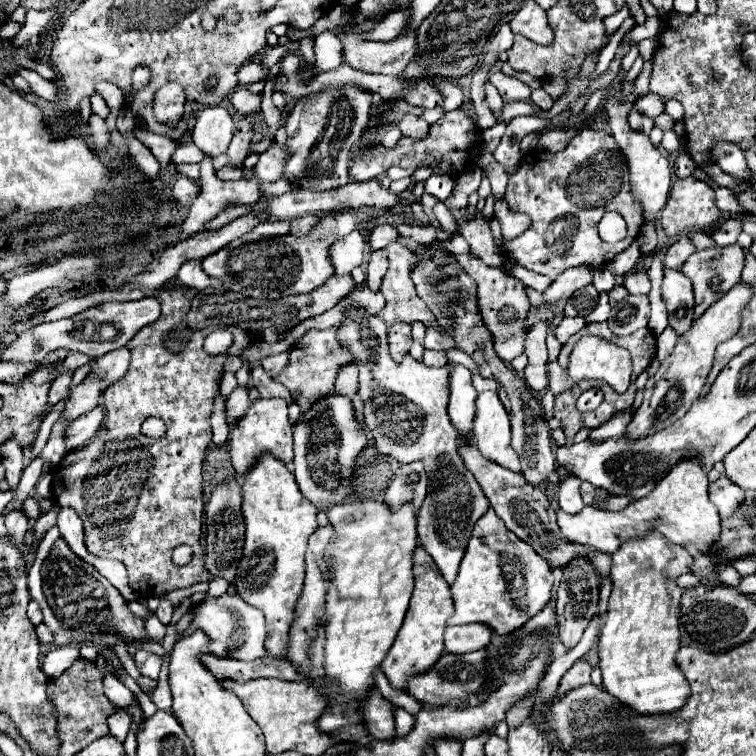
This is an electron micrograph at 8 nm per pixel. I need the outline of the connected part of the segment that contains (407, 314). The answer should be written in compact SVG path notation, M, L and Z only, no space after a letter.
M396 241L390 243L390 245L386 247L386 251L388 251L388 255L390 255L390 267L388 267L388 273L386 273L386 277L384 277L384 281L382 281L382 287L380 287L380 291L382 291L384 299L386 299L386 307L384 307L376 317L380 317L386 325L394 325L394 323L408 323L408 325L412 325L412 323L416 323L416 321L422 321L426 327L438 327L434 313L432 313L432 311L424 305L424 301L421 301L418 297L410 277L412 269L418 265L420 259L418 259L408 247L400 245L400 243L396 243Z

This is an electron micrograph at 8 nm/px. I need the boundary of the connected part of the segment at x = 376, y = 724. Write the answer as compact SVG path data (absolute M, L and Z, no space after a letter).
M372 689L370 697L362 703L362 715L370 735L378 741L392 741L394 731L394 705L382 697L378 689Z

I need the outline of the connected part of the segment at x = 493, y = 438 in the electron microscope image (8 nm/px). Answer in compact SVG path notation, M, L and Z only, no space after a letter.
M492 391L478 395L474 439L486 459L510 471L520 471L520 459L510 445L510 421L506 409L500 397Z

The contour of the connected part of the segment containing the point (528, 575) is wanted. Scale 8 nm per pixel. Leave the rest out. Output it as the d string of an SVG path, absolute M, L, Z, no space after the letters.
M488 509L472 531L456 583L450 587L456 611L448 625L484 623L498 635L510 635L548 605L550 589L552 569L548 561L506 529L494 509Z

